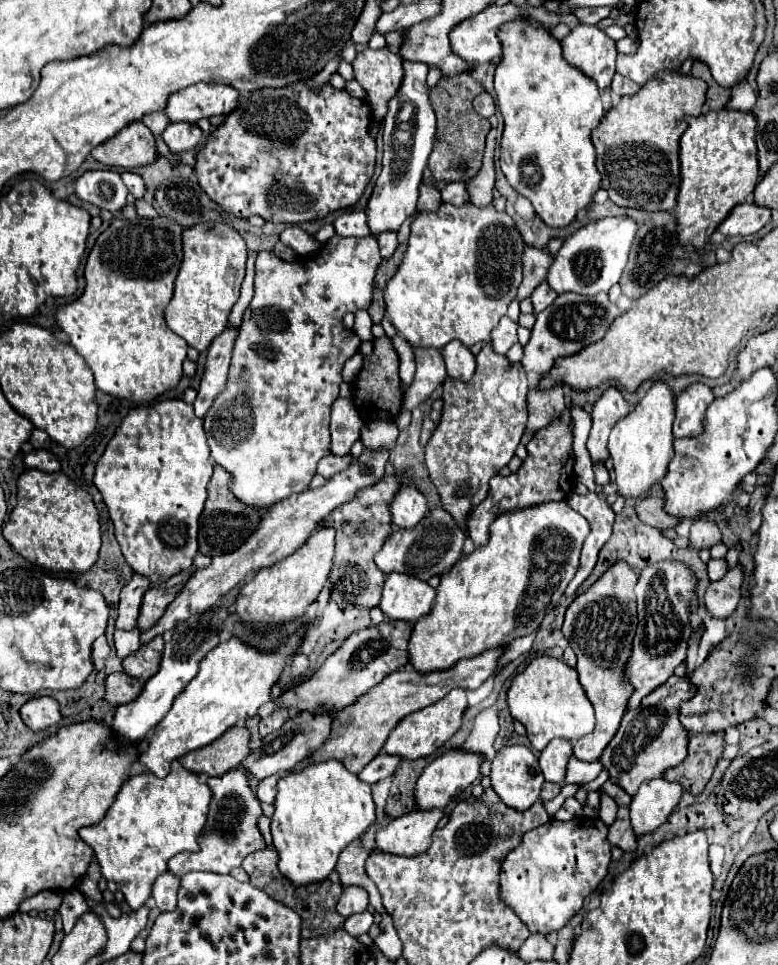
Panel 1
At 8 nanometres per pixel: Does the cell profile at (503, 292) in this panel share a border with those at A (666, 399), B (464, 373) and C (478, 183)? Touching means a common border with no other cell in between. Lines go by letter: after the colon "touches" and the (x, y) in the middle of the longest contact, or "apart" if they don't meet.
A: apart
B: touches (458, 341)
C: touches (479, 206)

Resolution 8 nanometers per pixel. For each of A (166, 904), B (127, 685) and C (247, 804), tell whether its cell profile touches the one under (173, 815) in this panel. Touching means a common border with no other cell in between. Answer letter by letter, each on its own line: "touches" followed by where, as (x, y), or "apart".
A: touches (154, 882)
B: apart
C: touches (200, 832)

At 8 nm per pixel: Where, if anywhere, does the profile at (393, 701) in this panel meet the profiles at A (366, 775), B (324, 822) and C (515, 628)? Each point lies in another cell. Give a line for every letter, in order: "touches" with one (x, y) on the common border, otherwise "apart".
A: touches (369, 762)
B: touches (338, 761)
C: touches (457, 661)

